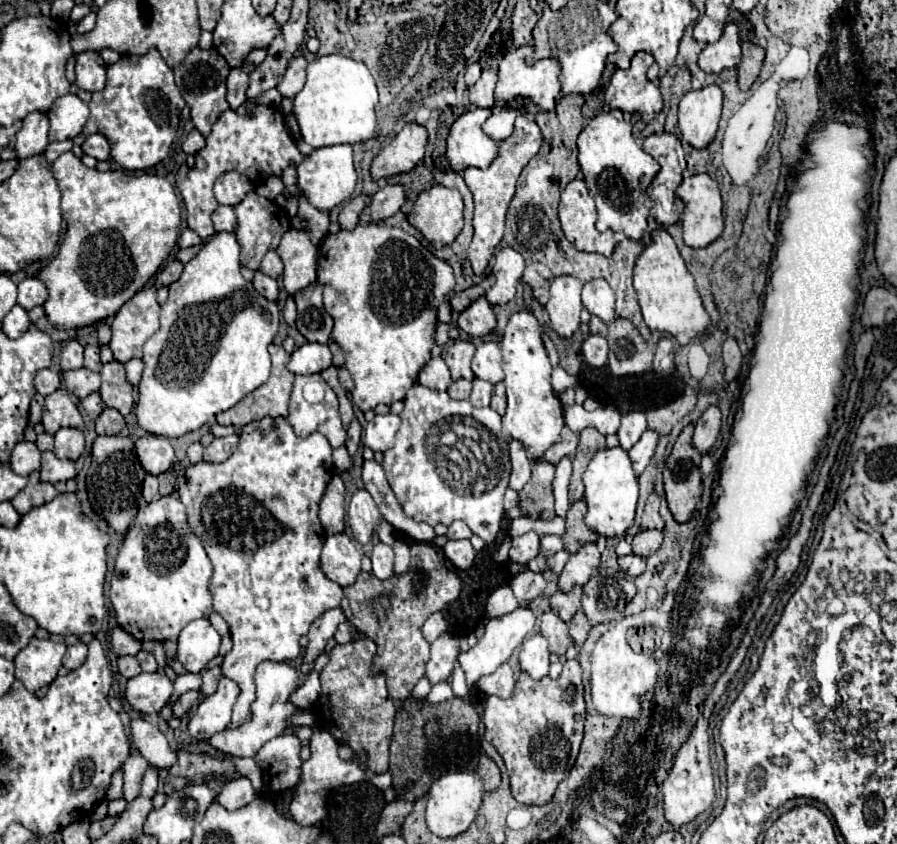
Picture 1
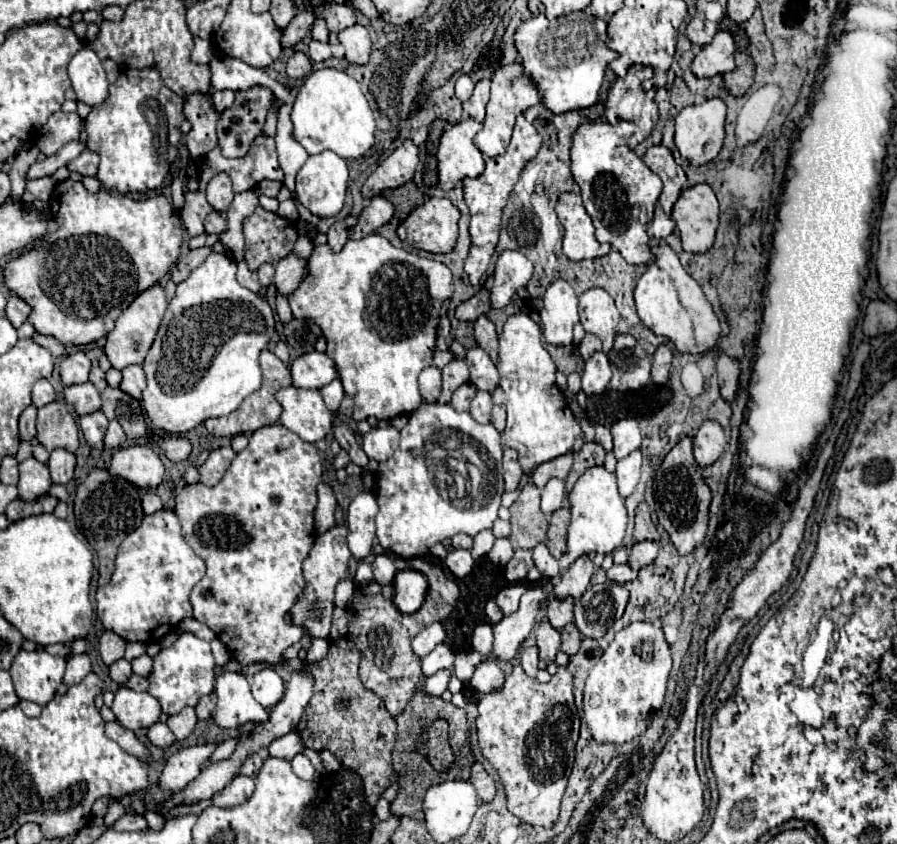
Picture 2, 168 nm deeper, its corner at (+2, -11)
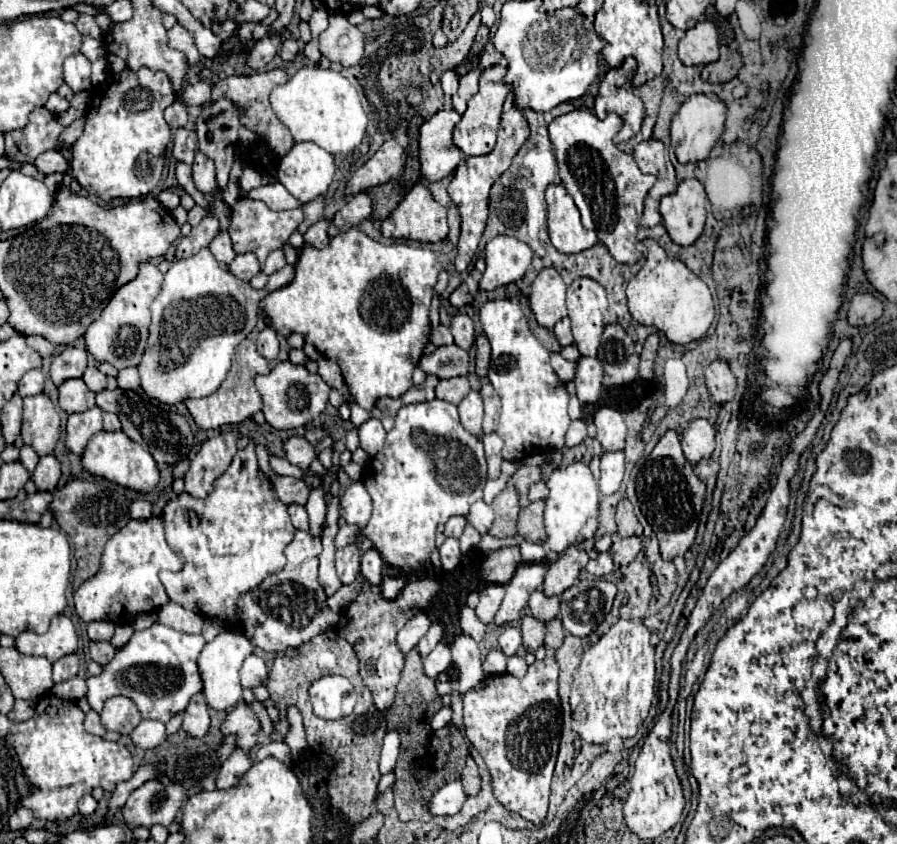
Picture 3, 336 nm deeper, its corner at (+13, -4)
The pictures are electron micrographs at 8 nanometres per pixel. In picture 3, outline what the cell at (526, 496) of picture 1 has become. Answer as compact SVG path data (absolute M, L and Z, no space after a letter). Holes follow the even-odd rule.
M507 486L501 494L495 496L491 502L491 508L495 512L495 522L489 528L489 534L495 538L507 538L507 536L517 536L517 516L519 516L519 498L515 494L513 486Z

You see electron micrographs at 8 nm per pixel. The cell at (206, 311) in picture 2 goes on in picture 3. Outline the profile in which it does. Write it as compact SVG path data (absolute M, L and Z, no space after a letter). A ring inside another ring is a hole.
M209 248L175 260L151 306L149 342L139 364L141 388L147 396L163 404L177 404L185 398L213 394L231 368L235 346L255 328L259 318L257 304L263 296L263 290L253 290L223 264L215 262Z

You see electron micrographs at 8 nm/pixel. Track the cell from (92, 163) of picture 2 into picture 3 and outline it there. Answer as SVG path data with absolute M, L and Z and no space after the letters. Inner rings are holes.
M57 150L43 152L33 164L41 174L53 174L53 172L67 172L69 170L69 162Z

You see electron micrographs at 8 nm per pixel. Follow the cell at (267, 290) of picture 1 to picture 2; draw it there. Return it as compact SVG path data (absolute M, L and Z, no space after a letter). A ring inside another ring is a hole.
M244 261L238 265L238 283L240 283L242 287L250 289L252 293L260 293L260 289L262 289L262 285L260 285L260 281L258 281L256 271L250 271L250 269L246 267L246 263L244 263Z

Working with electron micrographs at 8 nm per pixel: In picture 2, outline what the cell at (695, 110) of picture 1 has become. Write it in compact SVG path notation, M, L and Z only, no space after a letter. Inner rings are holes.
M716 97L696 105L688 105L676 115L676 147L680 155L690 161L690 165L698 167L716 159L724 141L724 119L726 119L726 105L722 99Z

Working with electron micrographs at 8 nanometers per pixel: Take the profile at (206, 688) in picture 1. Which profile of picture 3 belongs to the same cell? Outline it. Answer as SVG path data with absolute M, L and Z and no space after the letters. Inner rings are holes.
M199 692L189 700L189 706L183 712L183 726L187 734L195 738L203 738L209 730L209 714L207 714L207 702L205 696Z

